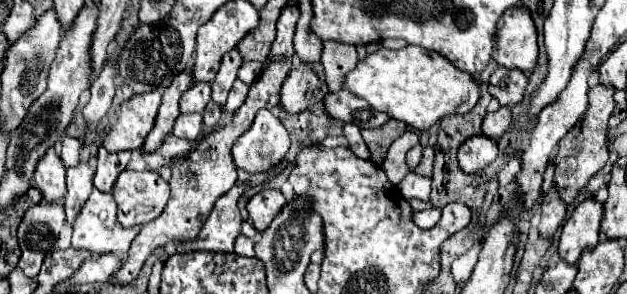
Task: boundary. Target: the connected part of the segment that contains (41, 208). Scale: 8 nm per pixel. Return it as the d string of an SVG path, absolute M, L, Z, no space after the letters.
M62 200L58 204L40 202L24 212L18 228L18 244L22 250L18 266L24 270L26 276L38 276L42 260L54 250L54 244L64 224L66 216Z

